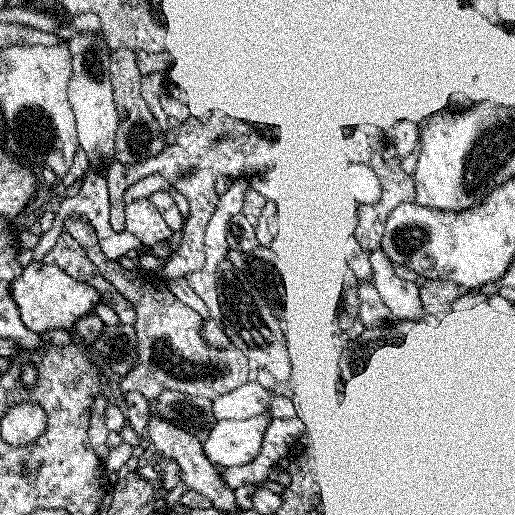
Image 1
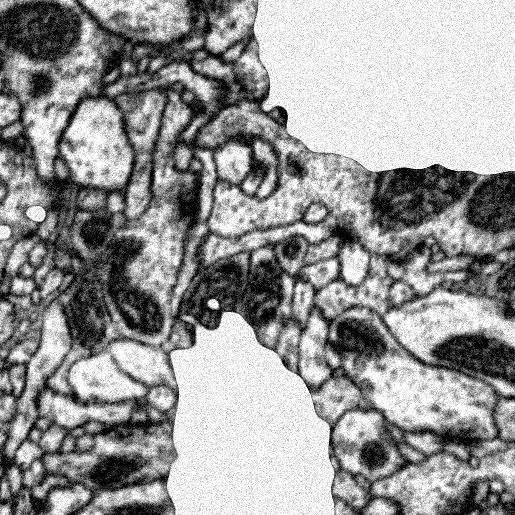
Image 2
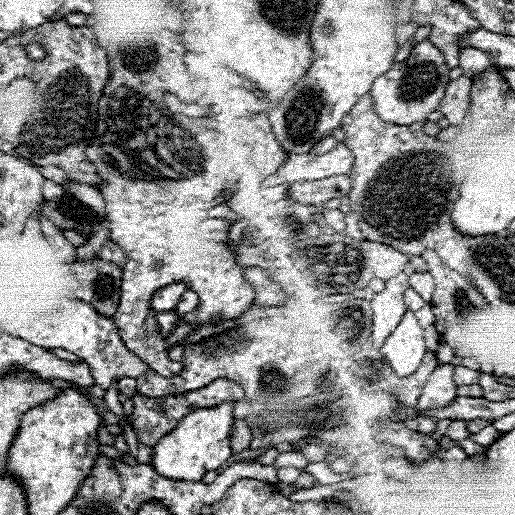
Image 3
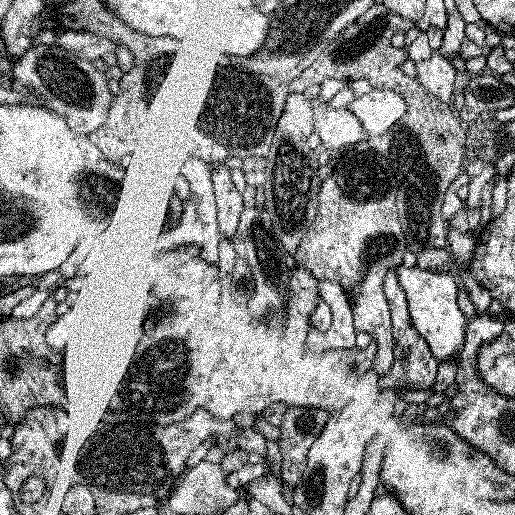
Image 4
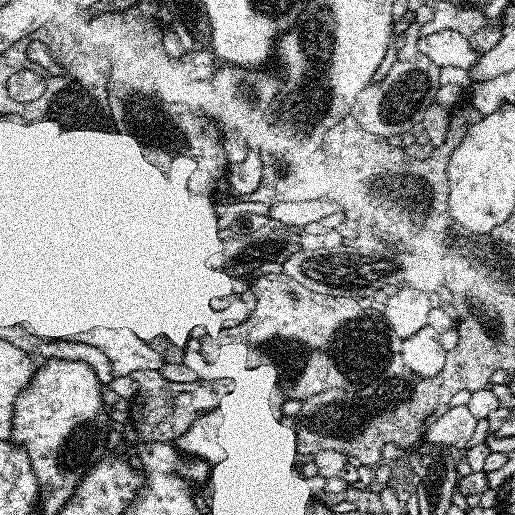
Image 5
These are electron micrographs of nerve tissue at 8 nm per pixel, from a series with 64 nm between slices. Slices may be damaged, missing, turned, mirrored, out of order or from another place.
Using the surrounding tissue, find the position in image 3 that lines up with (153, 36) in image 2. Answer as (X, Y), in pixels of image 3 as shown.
(86, 428)

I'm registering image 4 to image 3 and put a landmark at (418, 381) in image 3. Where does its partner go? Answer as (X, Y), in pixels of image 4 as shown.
(420, 94)

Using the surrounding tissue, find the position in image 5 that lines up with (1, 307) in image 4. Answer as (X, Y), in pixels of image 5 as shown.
(173, 23)

